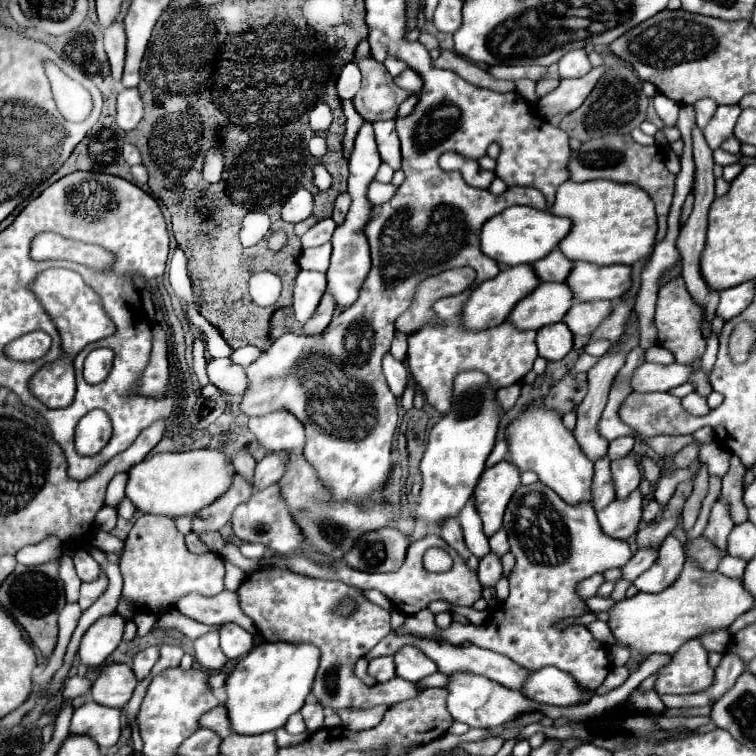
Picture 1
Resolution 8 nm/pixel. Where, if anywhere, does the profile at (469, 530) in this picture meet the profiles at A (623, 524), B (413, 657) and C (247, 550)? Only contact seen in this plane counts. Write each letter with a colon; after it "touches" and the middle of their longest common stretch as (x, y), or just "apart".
A: apart
B: apart
C: apart

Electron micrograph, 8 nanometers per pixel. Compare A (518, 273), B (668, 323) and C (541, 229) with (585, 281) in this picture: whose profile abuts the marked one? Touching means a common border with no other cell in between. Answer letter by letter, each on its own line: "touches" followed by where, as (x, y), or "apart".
A: apart
B: apart
C: apart

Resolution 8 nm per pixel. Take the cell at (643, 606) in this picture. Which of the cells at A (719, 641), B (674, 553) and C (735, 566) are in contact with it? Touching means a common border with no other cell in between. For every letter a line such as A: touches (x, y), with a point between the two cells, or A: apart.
A: touches (713, 631)
B: touches (670, 584)
C: touches (727, 575)

